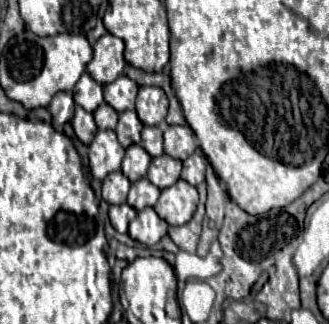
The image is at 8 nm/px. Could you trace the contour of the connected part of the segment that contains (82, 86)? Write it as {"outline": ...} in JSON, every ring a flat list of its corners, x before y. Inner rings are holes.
{"outline":[[85,72,73,88,73,98,75,104,83,106,89,112,95,112,97,106,103,102,103,86]]}

